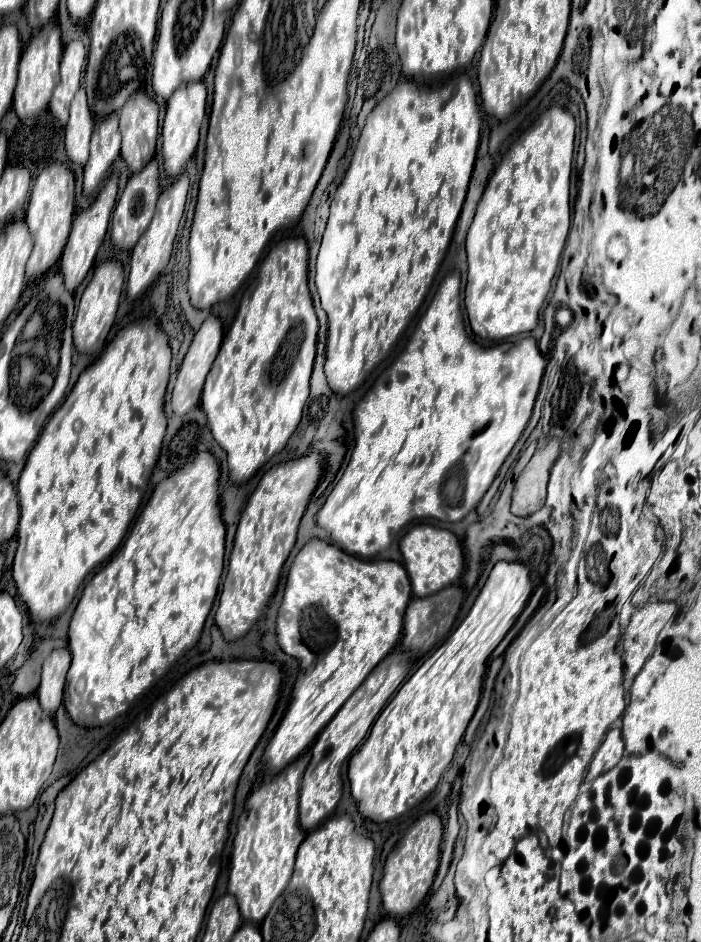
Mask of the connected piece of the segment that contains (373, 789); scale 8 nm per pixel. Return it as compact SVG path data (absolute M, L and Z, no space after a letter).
M498 562L456 632L404 682L382 710L368 740L348 766L352 798L358 802L362 816L376 822L394 820L410 810L410 800L416 806L436 788L476 712L486 660L522 614L530 594L528 566Z

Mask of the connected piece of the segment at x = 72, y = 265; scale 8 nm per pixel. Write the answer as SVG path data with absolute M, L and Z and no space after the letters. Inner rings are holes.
M112 172L110 178L106 180L104 188L100 190L100 194L96 196L96 200L92 202L90 208L86 208L84 212L76 214L74 218L74 224L72 224L72 232L70 232L70 238L68 238L68 244L62 252L62 258L60 258L60 268L62 268L62 274L64 274L64 284L66 284L66 290L68 292L74 292L78 288L78 284L86 278L88 270L92 268L94 264L94 256L104 240L104 234L108 230L108 220L110 220L110 214L112 214L112 208L116 204L116 196L118 196L118 172Z

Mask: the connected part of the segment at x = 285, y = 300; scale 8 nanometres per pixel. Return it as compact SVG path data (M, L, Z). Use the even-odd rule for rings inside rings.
M302 236L290 244L274 246L274 252L266 254L260 262L250 286L246 288L236 320L226 334L220 354L206 378L202 391L202 410L208 418L208 428L220 448L228 454L230 480L234 484L246 482L266 464L274 454L280 452L288 438L300 424L302 410L310 392L310 374L316 356L316 334L318 318L308 292L308 244Z

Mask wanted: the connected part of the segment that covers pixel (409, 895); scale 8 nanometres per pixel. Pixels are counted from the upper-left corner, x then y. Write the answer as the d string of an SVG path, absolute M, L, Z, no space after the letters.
M428 812L406 830L406 834L398 840L394 850L388 854L384 864L384 876L380 882L380 892L382 892L382 906L390 916L402 916L412 912L430 892L440 862L442 828L444 826L440 816Z

